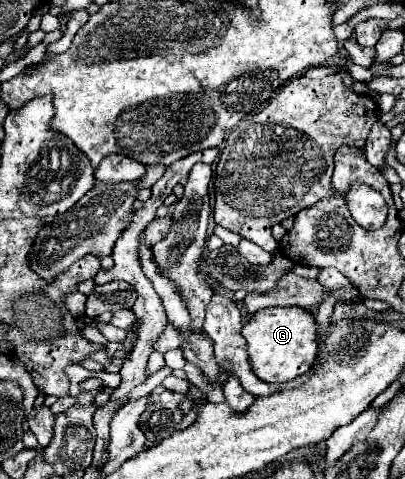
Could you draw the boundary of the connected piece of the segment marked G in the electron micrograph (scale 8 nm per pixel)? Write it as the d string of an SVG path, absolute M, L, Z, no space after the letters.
M269 307L257 311L243 325L247 353L253 373L269 383L291 381L293 377L309 371L317 357L317 325L315 317L301 307Z

